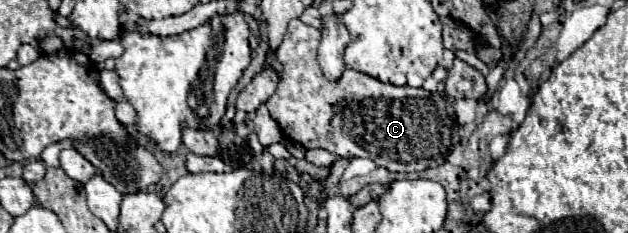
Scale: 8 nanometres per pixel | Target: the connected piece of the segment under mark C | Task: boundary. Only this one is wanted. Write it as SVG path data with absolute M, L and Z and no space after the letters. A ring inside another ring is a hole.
M293 19L289 29L277 47L277 59L283 65L279 75L279 85L275 93L267 101L267 109L271 119L277 121L287 139L299 143L305 149L325 149L339 157L365 157L379 165L379 161L395 161L397 165L379 165L389 171L423 171L429 167L439 167L445 163L447 153L459 143L459 123L455 111L447 99L441 99L439 93L429 93L413 87L395 87L381 81L373 81L373 77L365 73L357 73L347 69L337 81L329 81L319 67L317 60L318 46L321 41L321 30Z

